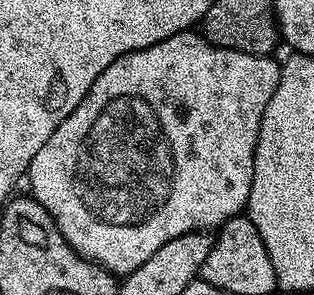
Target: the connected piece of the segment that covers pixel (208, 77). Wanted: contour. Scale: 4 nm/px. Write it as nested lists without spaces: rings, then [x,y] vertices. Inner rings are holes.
[[[189,30],[179,32],[154,46],[146,46],[142,50],[134,50],[106,66],[102,74],[90,86],[86,98],[78,102],[71,114],[46,138],[46,146],[34,154],[26,173],[26,184],[29,184],[30,195],[39,202],[54,218],[62,238],[66,238],[68,245],[93,264],[101,264],[108,272],[117,278],[128,276],[142,262],[154,254],[154,250],[166,246],[170,238],[178,238],[182,234],[191,232],[208,232],[219,229],[232,216],[239,216],[247,209],[250,198],[250,186],[254,178],[254,154],[258,142],[258,130],[262,126],[262,114],[266,114],[266,106],[270,98],[274,98],[274,90],[278,86],[280,64],[272,61],[271,55],[255,56],[249,52],[239,52],[229,48],[219,48],[202,35],[199,31]]]

